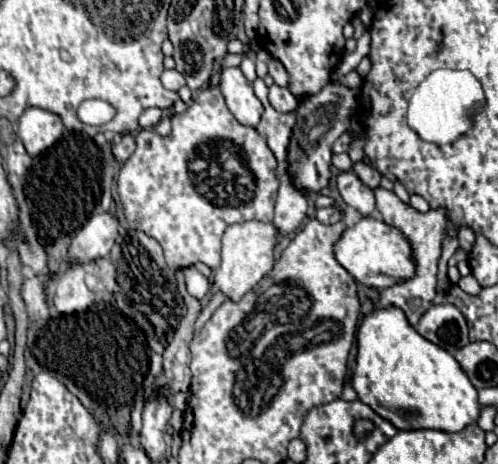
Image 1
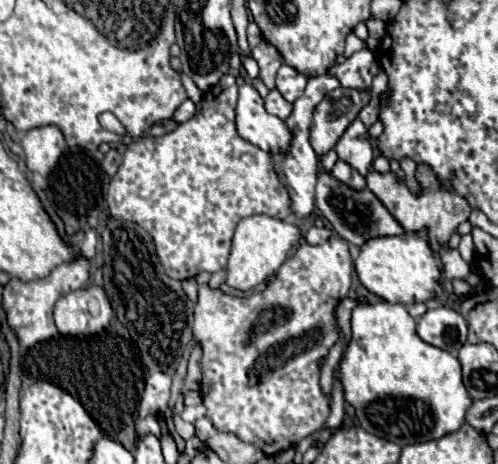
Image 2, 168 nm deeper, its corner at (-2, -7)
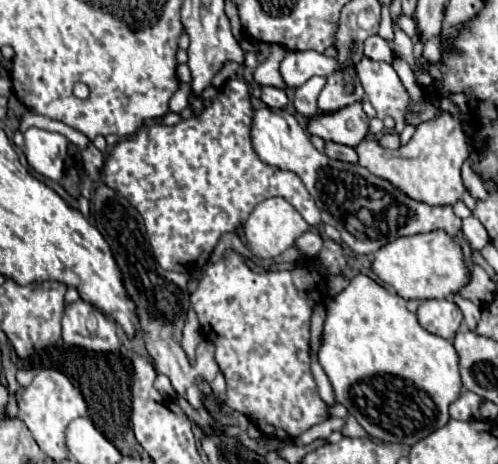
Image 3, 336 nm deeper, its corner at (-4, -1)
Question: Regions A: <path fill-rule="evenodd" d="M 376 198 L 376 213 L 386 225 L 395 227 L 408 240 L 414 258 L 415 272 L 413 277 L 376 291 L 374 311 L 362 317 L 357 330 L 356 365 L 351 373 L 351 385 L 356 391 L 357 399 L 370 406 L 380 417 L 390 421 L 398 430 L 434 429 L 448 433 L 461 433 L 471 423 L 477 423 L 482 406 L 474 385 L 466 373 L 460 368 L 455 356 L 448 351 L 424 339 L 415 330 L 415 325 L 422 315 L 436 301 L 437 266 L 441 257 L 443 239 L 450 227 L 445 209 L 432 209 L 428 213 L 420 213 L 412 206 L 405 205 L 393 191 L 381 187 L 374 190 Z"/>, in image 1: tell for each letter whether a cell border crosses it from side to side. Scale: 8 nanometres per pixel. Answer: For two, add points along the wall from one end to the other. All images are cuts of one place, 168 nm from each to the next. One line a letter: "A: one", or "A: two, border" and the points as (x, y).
A: two, border (375, 308), (385, 308), (390, 305), (397, 306), (414, 328)

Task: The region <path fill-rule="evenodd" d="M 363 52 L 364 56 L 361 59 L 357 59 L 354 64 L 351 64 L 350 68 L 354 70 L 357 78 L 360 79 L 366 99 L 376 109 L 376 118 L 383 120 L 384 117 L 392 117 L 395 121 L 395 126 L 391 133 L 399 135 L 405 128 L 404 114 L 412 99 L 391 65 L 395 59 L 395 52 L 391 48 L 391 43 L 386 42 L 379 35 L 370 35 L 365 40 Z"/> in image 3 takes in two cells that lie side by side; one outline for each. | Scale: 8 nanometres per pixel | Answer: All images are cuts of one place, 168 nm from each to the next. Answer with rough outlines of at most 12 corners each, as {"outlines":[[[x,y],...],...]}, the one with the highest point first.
{"outlines":[[[370,35],[364,55],[377,62],[392,63],[391,43]],[[364,55],[350,68],[376,118],[401,134],[412,99],[391,63]]]}

